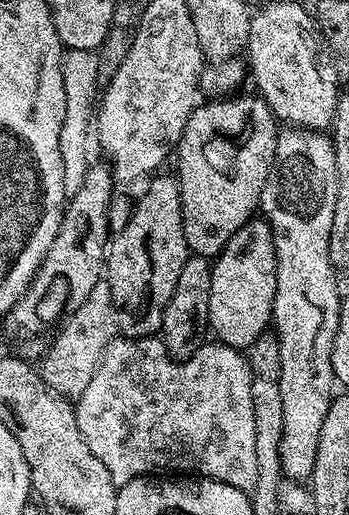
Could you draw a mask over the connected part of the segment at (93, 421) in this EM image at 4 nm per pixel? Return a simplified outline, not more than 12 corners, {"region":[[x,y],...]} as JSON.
{"region":[[115,338],[75,401],[120,486],[259,478],[244,351]]}

